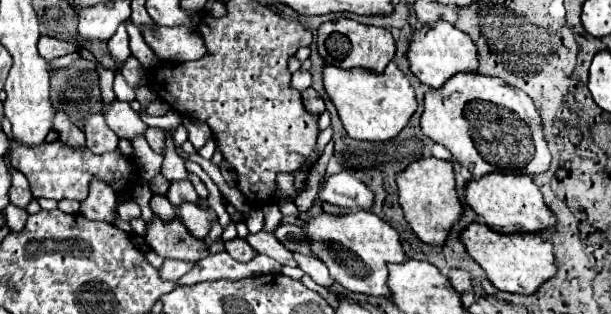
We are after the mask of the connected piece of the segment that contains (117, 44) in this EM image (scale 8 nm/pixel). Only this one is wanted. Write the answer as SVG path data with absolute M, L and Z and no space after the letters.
M126 22L120 24L114 36L107 43L110 56L119 67L122 67L125 61L131 56L129 37L126 32Z

